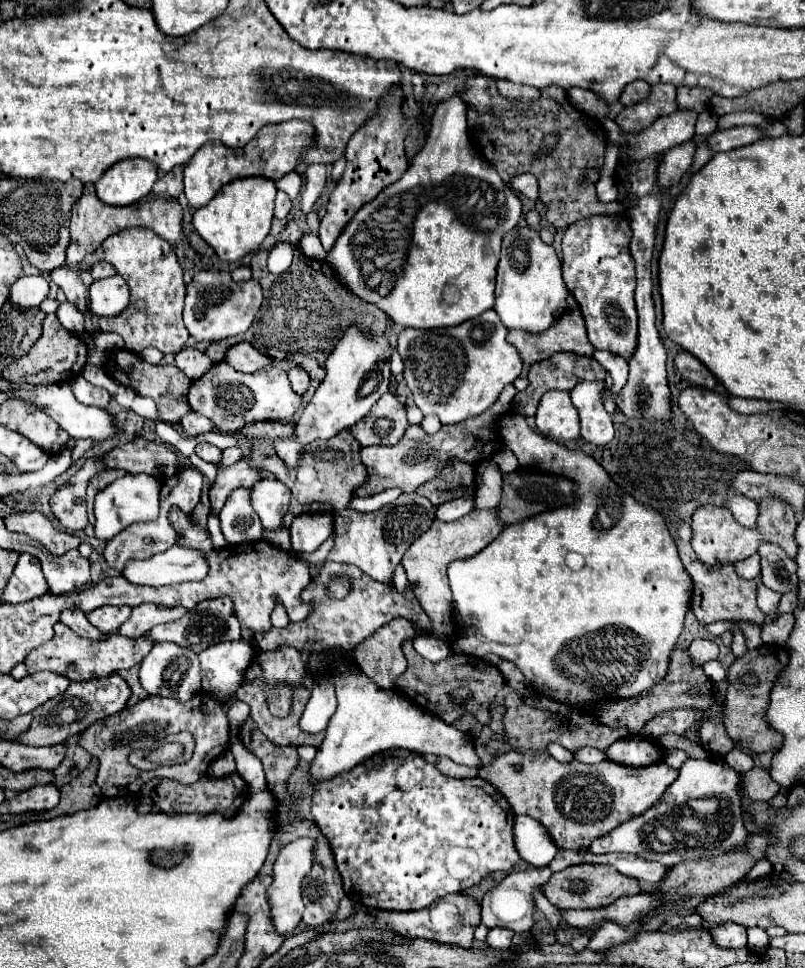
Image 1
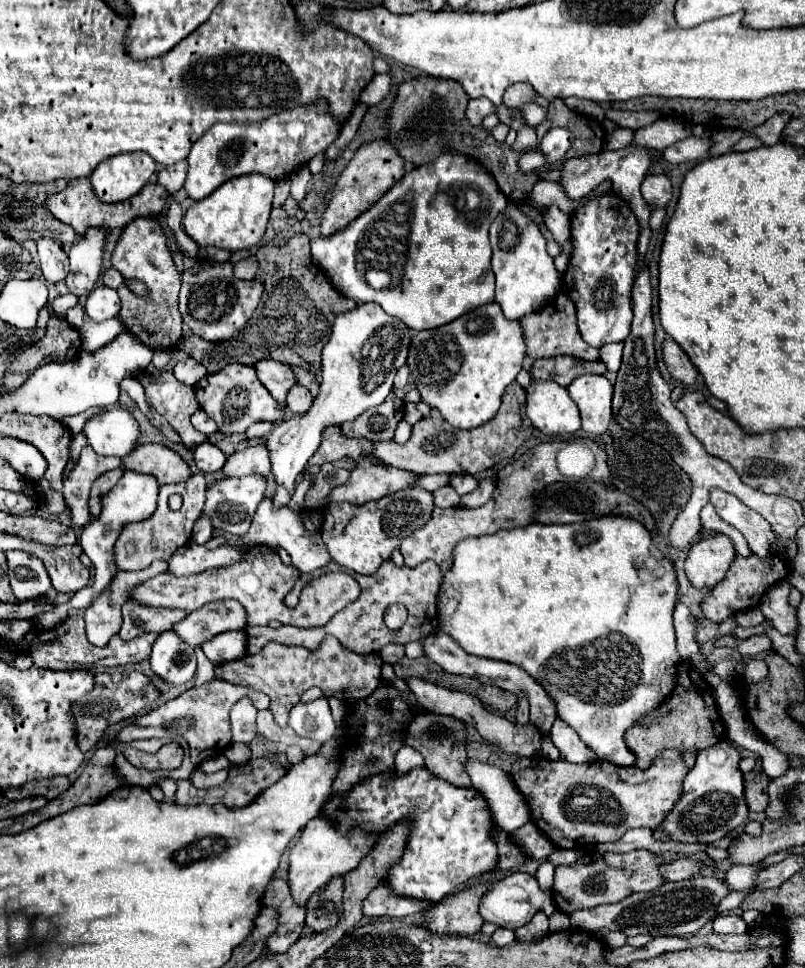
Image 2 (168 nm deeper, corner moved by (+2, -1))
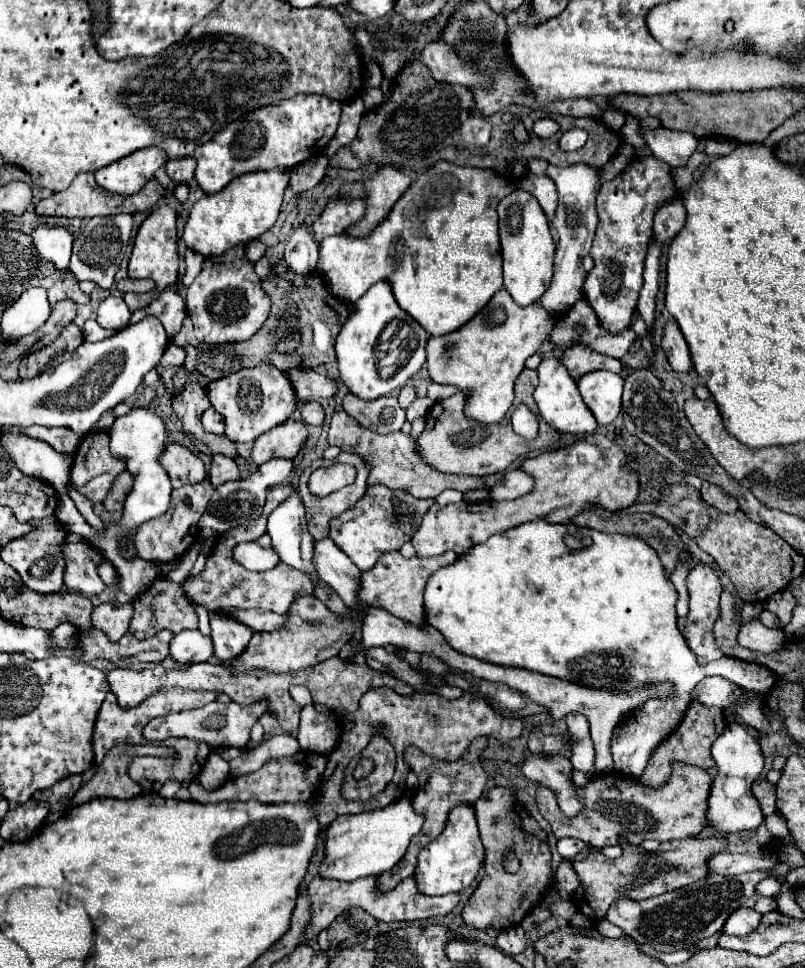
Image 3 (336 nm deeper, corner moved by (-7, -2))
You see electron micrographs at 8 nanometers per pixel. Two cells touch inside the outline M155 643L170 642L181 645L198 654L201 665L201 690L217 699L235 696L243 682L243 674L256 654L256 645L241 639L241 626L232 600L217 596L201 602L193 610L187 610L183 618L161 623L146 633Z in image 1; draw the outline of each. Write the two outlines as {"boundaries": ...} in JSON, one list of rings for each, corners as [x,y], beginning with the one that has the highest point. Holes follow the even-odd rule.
{"boundaries":[[[[217,596],[215,599],[201,602],[193,610],[187,610],[183,618],[156,625],[145,635],[153,638],[155,643],[176,643],[199,654],[216,643],[237,641],[241,638],[241,626],[232,600],[228,596]]],[[[237,639],[216,643],[198,654],[201,665],[201,690],[217,699],[235,696],[243,674],[256,654],[256,645]]]]}

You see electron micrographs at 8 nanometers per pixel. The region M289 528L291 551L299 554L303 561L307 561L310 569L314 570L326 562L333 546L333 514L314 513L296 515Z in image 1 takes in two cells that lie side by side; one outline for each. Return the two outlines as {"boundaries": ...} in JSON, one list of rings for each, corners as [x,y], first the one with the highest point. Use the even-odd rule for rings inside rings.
{"boundaries":[[[[333,514],[296,515],[291,524],[289,528],[291,551],[297,554],[315,551],[333,534]]],[[[331,535],[325,543],[322,543],[318,549],[310,553],[299,554],[303,561],[307,561],[307,565],[310,569],[314,570],[317,567],[323,565],[326,562],[326,558],[329,555],[330,549],[333,546],[333,536]]]]}

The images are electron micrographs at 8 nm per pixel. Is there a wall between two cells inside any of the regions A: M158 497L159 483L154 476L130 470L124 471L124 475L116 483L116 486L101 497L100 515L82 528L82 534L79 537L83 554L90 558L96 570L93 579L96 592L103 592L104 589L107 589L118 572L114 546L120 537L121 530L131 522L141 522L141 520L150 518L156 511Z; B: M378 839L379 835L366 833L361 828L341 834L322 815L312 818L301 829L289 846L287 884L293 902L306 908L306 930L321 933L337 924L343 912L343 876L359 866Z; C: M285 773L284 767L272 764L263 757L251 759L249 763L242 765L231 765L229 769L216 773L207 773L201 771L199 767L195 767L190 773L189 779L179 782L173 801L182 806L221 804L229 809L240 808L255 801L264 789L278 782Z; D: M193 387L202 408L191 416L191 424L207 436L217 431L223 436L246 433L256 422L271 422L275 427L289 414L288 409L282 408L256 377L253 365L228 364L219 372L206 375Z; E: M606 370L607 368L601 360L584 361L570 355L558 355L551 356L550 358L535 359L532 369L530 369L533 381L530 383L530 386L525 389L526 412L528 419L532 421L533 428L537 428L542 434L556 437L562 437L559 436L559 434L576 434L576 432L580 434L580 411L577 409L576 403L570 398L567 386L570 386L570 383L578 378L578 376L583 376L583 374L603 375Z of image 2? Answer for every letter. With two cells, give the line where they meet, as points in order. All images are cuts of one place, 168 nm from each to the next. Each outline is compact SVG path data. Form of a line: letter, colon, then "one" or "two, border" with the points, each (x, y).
A: one
B: two, border (342, 877), (335, 874), (310, 896), (305, 906)
C: two, border (229, 769), (225, 780), (207, 788), (197, 788), (189, 781), (189, 778)
D: two, border (203, 408), (203, 411), (219, 430)
E: two, border (533, 381), (555, 381), (566, 388)

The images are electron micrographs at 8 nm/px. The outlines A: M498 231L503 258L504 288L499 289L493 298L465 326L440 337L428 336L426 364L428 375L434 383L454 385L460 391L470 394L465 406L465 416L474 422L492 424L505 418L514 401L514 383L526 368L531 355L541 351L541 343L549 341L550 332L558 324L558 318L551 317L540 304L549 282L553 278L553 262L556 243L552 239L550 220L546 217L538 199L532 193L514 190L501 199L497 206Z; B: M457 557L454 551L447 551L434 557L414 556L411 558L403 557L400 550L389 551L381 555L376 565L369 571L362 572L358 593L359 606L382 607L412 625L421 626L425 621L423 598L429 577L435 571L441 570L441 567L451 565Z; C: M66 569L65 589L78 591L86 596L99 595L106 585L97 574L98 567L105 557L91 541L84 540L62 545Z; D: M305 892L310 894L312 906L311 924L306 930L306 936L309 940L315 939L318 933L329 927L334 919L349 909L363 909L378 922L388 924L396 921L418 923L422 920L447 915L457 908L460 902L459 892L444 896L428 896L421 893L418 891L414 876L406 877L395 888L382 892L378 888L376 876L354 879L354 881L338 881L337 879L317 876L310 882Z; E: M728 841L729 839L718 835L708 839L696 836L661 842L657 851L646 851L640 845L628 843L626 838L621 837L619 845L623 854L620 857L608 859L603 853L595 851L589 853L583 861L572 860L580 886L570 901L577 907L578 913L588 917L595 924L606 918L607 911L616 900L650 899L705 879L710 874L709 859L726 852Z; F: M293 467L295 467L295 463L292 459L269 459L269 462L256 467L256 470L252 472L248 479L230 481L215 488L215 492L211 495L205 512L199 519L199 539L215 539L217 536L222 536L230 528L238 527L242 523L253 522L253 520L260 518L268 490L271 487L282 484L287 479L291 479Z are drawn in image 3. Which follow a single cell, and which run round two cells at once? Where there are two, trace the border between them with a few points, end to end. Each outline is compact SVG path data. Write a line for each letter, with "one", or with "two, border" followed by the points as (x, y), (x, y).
A: two, border (504, 287), (518, 305), (525, 306), (533, 302), (539, 303)
B: one
C: one
D: one
E: one
F: one

